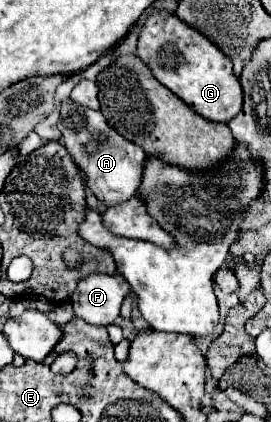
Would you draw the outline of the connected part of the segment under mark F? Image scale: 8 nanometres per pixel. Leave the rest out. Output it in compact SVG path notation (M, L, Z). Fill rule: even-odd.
M89 275L71 295L75 315L91 325L111 325L119 317L129 285L121 275Z

